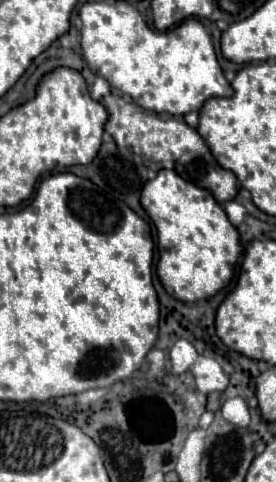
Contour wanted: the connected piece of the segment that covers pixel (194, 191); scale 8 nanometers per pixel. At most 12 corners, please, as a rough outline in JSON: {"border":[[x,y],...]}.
{"border":[[160,169],[140,203],[168,295],[226,287],[242,245],[210,191]]}

